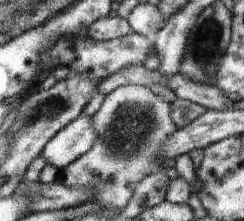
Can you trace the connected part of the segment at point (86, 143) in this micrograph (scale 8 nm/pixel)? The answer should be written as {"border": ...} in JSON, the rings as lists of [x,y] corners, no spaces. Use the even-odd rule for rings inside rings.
{"border":[[[79,115],[73,122],[65,125],[43,147],[41,156],[49,164],[64,170],[85,152],[91,150],[97,140],[91,116]]]}

